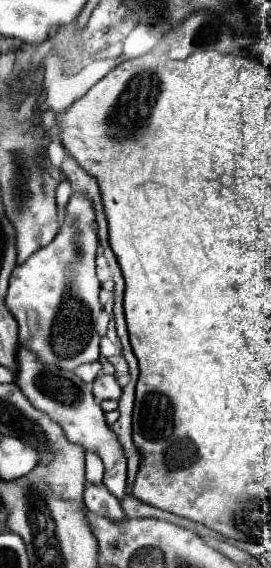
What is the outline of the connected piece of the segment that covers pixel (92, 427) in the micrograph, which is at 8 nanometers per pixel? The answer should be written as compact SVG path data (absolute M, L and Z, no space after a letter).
M18 348L16 352L16 384L18 388L26 394L26 398L38 408L44 410L60 428L66 432L66 438L70 442L82 444L86 450L98 452L98 456L104 462L104 486L118 498L122 500L126 494L126 458L122 454L122 448L116 440L116 434L108 428L104 420L104 410L92 396L92 388L82 382L74 372L50 366L42 360L38 360L36 354L32 354L26 348Z

